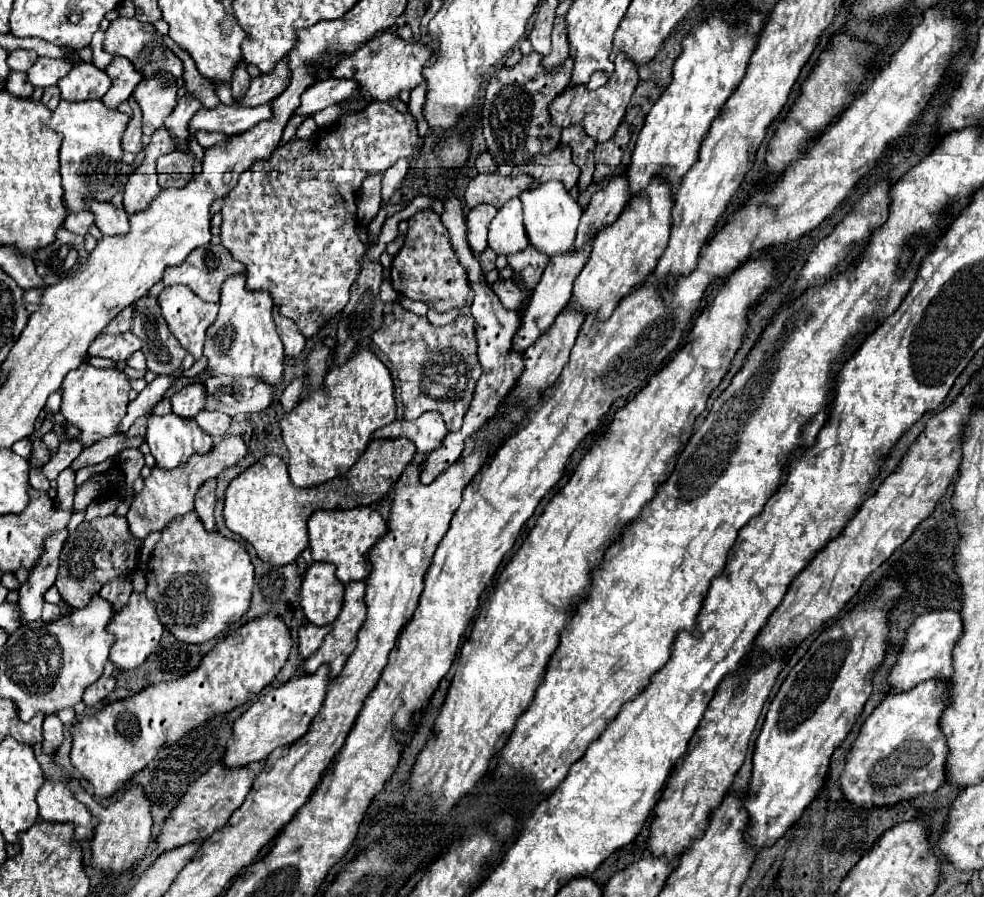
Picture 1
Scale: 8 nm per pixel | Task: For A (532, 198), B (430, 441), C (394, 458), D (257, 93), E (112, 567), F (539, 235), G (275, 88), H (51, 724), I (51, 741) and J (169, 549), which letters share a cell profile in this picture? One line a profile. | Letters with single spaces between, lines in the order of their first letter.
A F
B
C
D G
E
H I
J

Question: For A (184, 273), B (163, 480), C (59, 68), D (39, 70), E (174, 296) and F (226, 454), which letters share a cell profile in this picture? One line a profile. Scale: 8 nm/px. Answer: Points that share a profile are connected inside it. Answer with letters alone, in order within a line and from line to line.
A
B F
C D
E

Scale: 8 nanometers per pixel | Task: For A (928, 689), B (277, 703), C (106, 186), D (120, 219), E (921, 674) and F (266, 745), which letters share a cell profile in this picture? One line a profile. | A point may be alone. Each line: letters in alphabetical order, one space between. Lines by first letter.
A
B F
C
D
E

